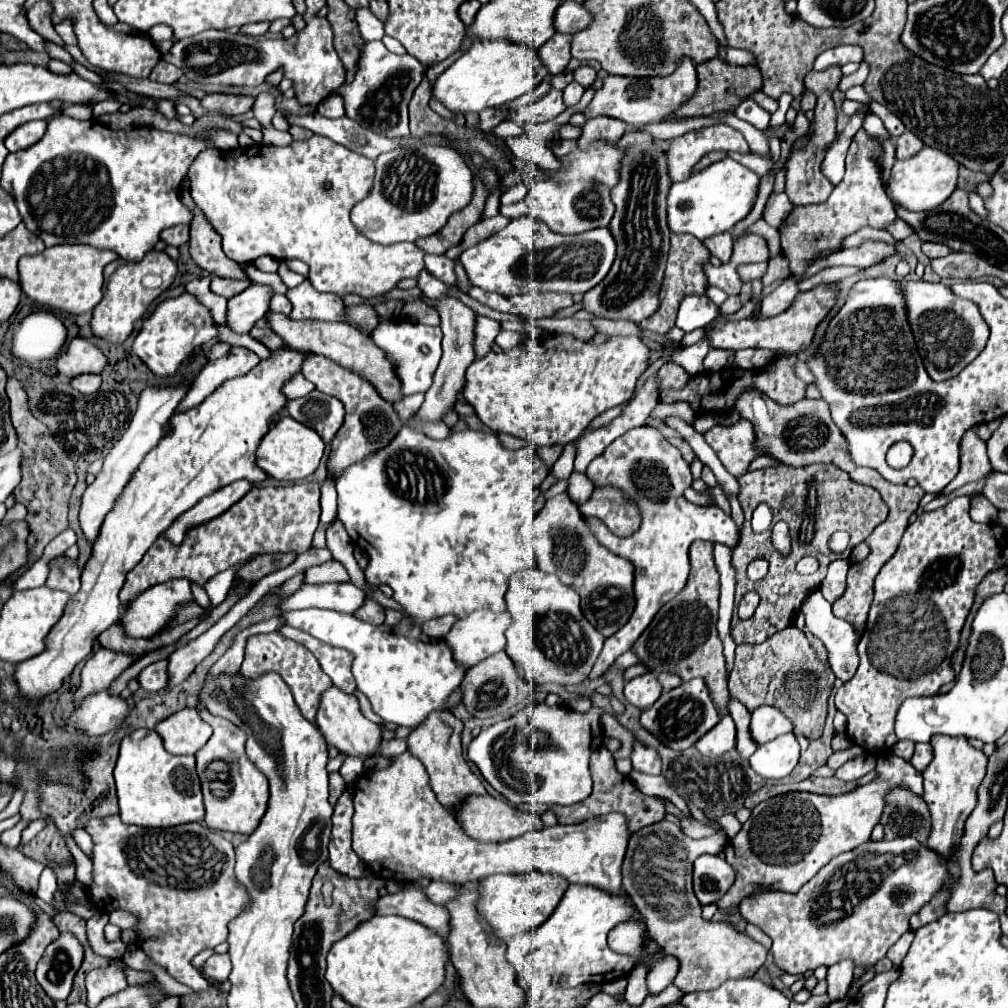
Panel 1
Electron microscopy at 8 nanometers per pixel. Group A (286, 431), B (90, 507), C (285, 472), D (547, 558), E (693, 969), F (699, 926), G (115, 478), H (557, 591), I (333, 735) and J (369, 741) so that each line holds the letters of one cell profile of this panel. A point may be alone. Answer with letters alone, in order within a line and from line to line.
A C
B G
D
E F
H
I J

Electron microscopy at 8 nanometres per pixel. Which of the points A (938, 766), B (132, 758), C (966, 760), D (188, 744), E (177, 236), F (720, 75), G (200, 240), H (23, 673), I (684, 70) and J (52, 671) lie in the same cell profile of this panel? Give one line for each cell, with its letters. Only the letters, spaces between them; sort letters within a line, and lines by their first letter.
A C
B
D
E
F
G
H J
I

